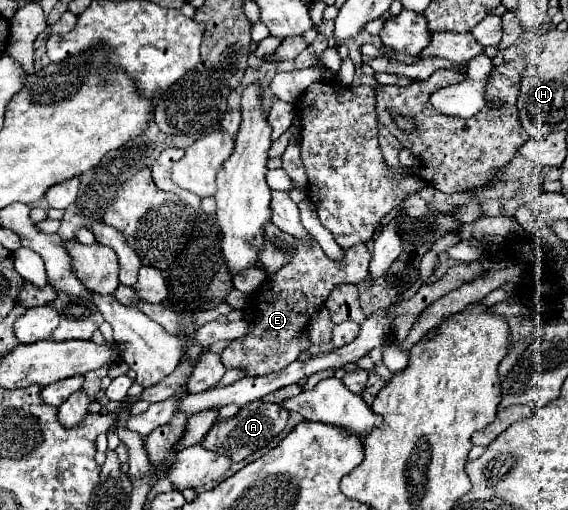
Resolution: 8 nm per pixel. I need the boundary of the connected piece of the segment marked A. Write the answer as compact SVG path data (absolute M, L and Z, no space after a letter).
M263 400L249 402L249 404L241 406L233 418L217 420L213 424L213 428L205 434L201 444L209 450L225 452L227 456L233 458L233 462L239 462L239 460L245 460L247 456L251 456L253 452L265 448L285 428L287 418L289 418L289 412L285 408L281 408L279 404L267 404Z

